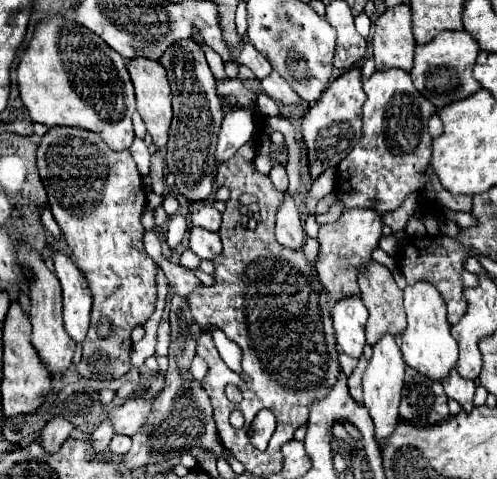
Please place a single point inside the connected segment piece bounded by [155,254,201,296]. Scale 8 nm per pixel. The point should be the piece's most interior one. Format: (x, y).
(181, 282)

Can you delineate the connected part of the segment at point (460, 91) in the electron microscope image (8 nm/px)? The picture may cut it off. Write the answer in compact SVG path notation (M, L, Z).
M445 30L433 38L433 42L415 46L415 64L411 70L415 88L435 106L443 108L451 102L463 100L475 94L481 84L473 78L473 62L477 60L477 42L465 34L465 30Z

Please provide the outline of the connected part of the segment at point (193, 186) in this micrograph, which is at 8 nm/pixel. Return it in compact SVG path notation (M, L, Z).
M195 40L175 42L169 46L169 50L165 50L159 62L165 66L173 90L173 122L169 130L165 164L175 176L179 194L183 194L187 200L207 200L217 172L213 152L223 120L221 98L215 92L215 78L209 70L203 48Z

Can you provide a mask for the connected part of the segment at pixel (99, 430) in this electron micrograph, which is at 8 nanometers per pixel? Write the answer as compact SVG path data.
M103 420L91 434L91 442L93 442L93 452L99 454L99 450L107 450L109 442L113 438L113 424Z

